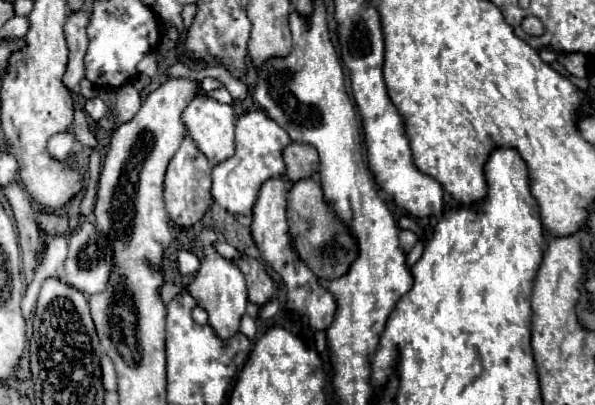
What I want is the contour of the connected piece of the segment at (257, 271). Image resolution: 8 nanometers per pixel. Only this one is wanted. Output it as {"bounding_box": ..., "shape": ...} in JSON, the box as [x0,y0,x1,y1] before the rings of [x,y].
{"bounding_box":[236,257,274,307],"shape":[[[242,257],[236,261],[236,265],[240,265],[240,271],[246,277],[248,299],[252,303],[256,303],[258,307],[262,307],[266,301],[270,301],[272,293],[274,293],[274,281],[268,275],[268,271],[264,269],[264,265],[252,257]]]}

